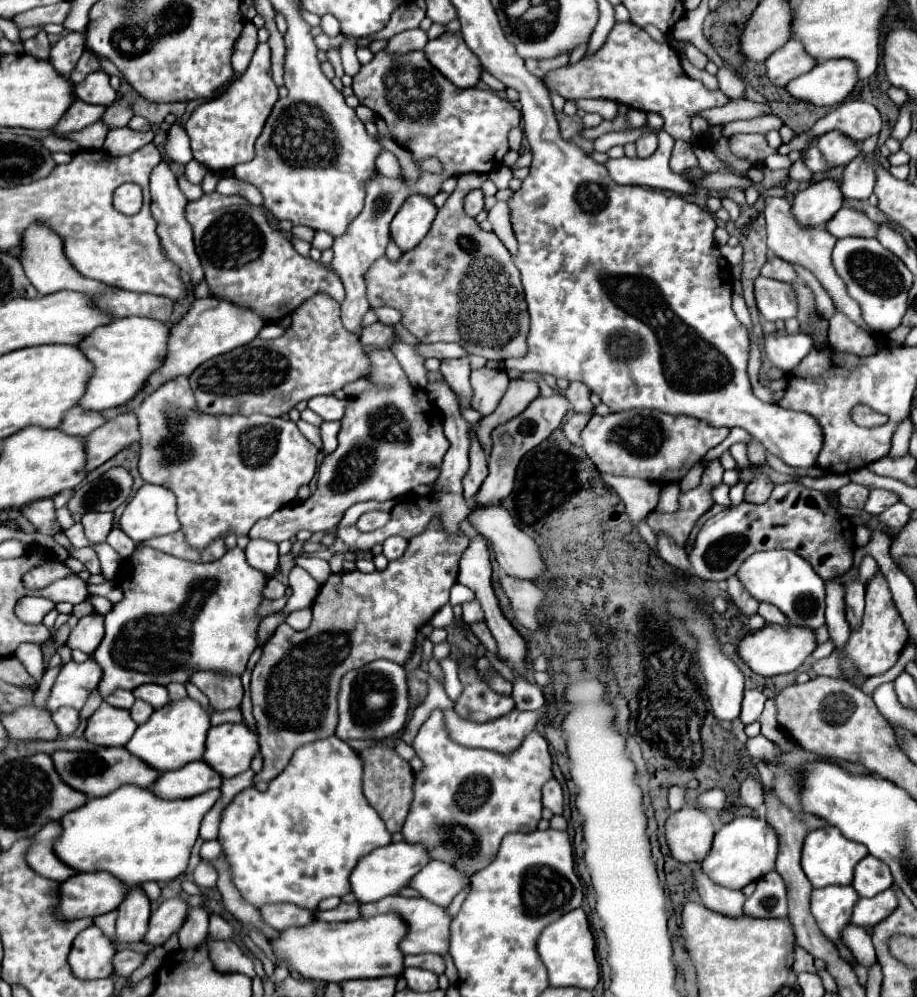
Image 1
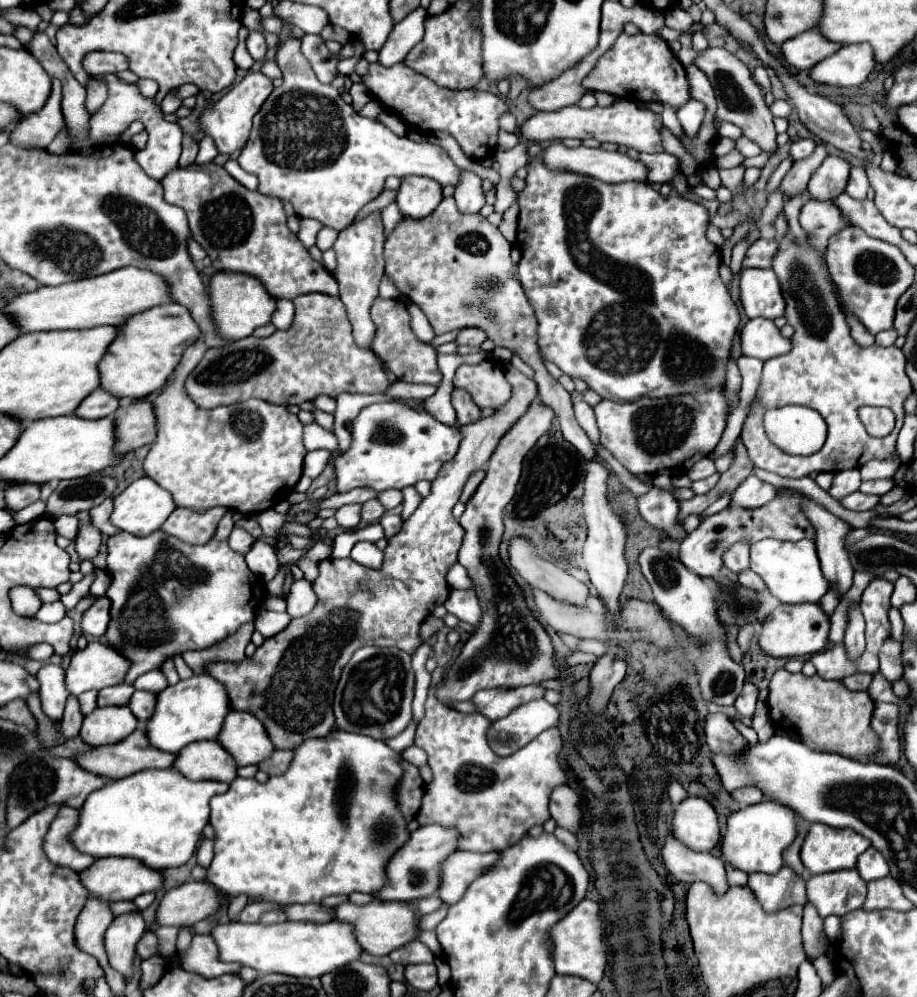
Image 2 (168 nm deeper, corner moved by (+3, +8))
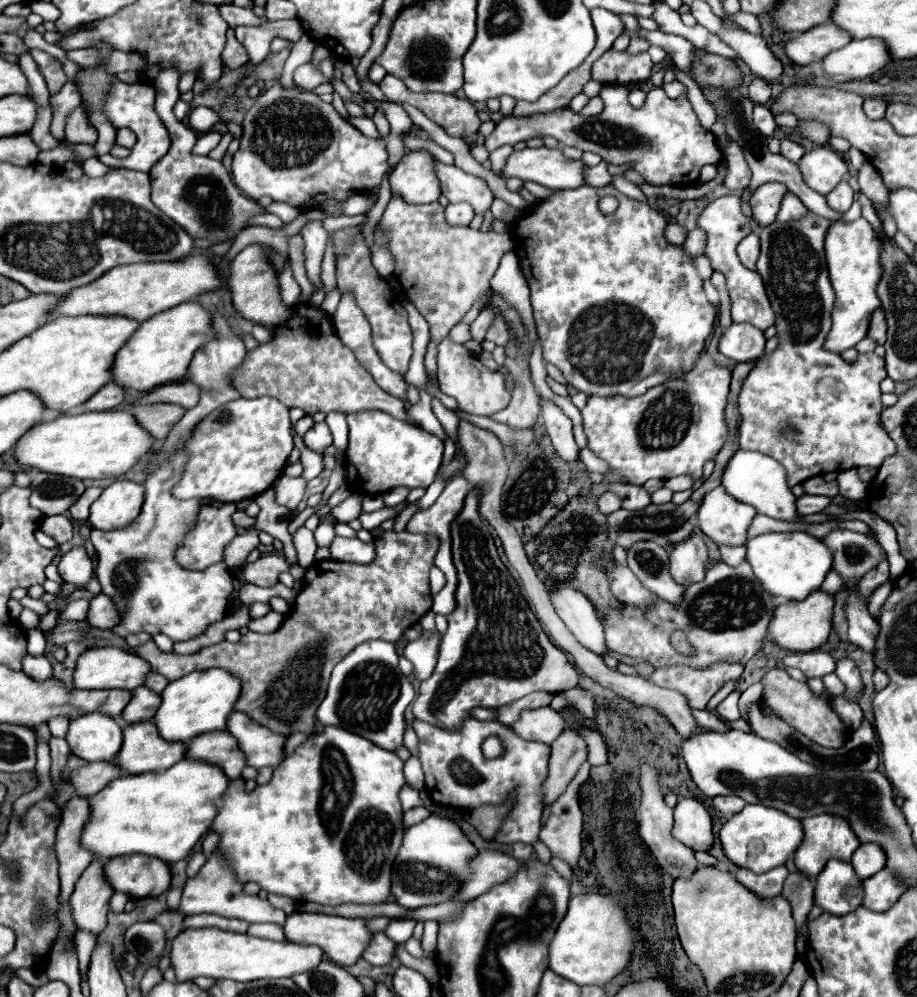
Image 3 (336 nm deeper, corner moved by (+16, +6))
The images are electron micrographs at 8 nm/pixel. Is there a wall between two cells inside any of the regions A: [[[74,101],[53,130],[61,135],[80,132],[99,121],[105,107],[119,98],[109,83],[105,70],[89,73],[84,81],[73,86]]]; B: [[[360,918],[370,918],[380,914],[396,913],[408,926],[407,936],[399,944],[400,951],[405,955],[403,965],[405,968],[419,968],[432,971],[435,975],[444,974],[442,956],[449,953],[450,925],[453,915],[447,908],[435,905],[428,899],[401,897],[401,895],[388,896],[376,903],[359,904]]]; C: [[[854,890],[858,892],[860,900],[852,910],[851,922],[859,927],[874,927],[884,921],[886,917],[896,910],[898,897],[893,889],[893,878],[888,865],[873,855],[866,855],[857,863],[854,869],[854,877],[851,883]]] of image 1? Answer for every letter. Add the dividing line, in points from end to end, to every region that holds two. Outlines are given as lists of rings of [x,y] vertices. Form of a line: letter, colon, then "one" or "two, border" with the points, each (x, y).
A: two, border (74, 94), (85, 102), (100, 104), (104, 107)
B: two, border (405, 956), (423, 952), (434, 952), (441, 956)
C: two, border (892, 887), (881, 890), (873, 896), (861, 898)

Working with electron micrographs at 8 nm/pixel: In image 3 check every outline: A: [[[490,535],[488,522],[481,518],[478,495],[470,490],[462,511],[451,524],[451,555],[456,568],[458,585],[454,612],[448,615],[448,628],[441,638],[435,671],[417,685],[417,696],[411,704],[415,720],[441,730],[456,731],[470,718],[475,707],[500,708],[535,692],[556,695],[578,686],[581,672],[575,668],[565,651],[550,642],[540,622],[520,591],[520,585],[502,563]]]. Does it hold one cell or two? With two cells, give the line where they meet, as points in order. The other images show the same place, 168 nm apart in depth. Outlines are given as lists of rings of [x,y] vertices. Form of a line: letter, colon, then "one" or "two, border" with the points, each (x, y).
A: one

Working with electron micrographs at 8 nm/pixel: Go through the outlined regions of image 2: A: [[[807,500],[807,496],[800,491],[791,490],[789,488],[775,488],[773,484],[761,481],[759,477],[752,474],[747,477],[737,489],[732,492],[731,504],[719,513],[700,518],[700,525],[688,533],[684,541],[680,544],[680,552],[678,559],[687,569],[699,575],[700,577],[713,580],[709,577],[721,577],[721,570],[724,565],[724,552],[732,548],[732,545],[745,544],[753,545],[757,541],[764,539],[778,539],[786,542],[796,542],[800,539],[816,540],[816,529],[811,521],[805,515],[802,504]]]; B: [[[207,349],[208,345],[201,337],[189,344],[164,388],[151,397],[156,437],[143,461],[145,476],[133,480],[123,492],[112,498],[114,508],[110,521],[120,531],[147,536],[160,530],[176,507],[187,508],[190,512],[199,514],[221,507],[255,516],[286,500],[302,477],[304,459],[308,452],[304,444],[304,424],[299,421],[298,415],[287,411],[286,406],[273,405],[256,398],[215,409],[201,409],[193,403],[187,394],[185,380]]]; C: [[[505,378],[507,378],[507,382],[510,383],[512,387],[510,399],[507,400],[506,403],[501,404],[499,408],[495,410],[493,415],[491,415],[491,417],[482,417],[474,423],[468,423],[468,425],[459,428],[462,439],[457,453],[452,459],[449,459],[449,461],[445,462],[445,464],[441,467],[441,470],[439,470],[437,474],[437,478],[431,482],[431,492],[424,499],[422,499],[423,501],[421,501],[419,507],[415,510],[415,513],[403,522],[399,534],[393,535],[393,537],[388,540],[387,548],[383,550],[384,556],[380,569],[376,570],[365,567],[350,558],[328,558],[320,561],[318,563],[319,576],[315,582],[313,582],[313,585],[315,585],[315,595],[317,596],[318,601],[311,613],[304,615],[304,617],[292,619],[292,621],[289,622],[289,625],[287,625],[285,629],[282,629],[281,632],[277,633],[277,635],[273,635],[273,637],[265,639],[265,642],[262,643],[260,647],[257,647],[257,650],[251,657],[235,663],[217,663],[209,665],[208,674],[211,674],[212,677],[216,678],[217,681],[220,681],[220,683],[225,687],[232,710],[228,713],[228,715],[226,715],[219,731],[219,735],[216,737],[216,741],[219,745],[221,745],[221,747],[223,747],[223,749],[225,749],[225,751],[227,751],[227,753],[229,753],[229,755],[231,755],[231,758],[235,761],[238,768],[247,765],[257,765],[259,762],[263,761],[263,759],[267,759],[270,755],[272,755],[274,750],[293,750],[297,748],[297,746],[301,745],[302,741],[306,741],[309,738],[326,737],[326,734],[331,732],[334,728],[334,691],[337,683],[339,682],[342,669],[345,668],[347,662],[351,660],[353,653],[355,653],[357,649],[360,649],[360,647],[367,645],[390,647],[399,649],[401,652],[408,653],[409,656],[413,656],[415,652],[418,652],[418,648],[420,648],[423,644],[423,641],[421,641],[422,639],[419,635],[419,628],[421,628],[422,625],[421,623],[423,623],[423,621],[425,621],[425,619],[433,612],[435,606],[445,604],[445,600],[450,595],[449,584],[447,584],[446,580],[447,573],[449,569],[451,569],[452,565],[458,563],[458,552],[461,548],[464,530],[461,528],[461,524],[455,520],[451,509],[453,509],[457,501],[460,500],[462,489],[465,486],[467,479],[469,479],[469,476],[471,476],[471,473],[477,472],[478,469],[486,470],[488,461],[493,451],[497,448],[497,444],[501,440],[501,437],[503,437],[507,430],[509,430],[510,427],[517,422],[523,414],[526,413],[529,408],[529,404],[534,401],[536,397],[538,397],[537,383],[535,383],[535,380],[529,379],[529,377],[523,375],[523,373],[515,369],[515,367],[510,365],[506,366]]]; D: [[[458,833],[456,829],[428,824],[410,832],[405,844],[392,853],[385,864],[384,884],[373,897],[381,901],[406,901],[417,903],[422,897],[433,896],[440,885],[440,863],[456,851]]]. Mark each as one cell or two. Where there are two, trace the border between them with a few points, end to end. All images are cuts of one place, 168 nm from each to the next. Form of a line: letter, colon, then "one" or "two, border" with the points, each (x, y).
A: two, border (779, 489), (771, 500), (760, 506), (753, 508), (730, 506)
B: two, border (145, 476), (163, 486), (170, 493), (176, 506)
C: two, border (232, 710), (243, 710), (252, 714), (263, 725), (264, 731), (274, 749)
D: one

